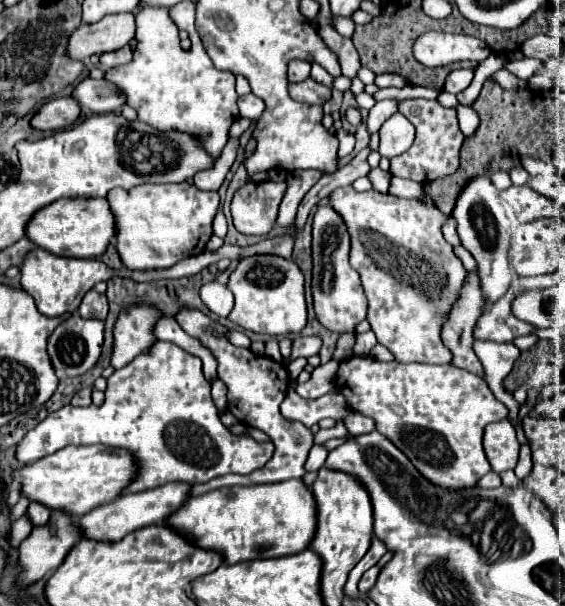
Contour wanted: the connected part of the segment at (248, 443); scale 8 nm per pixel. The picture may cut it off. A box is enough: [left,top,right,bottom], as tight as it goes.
[17,343,273,493]

